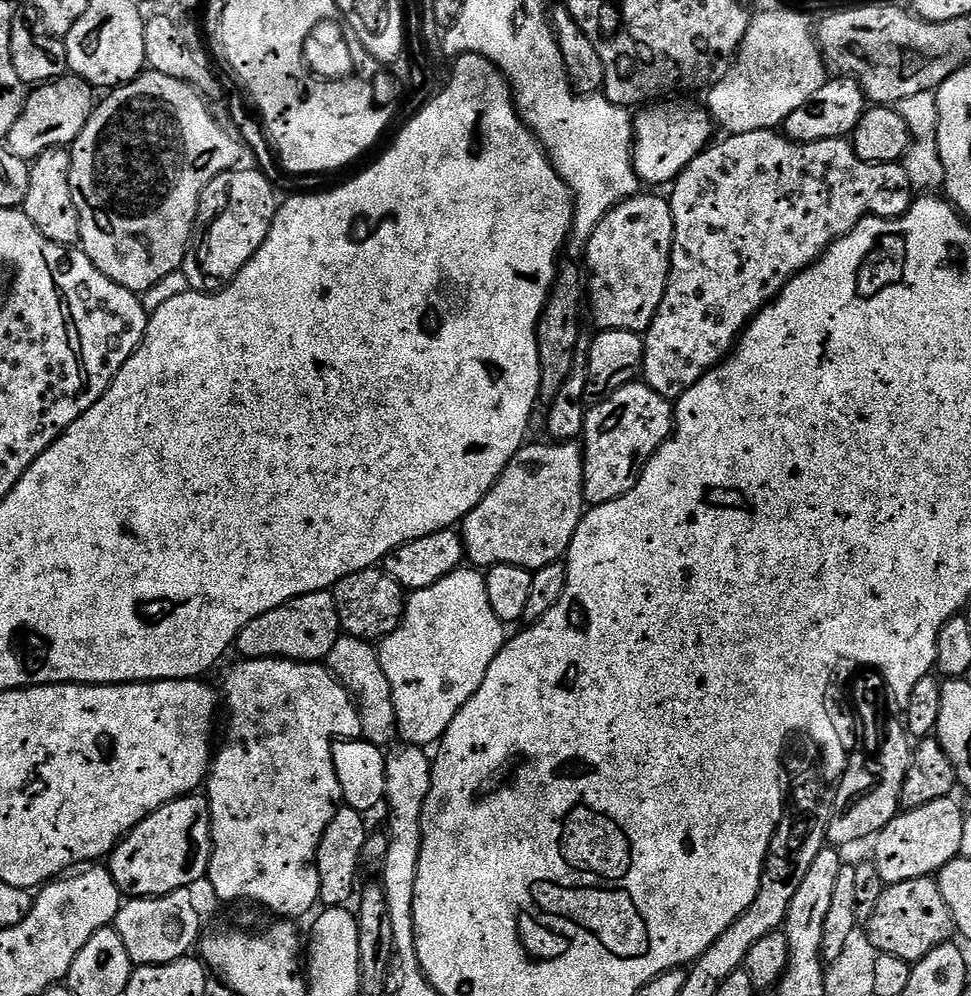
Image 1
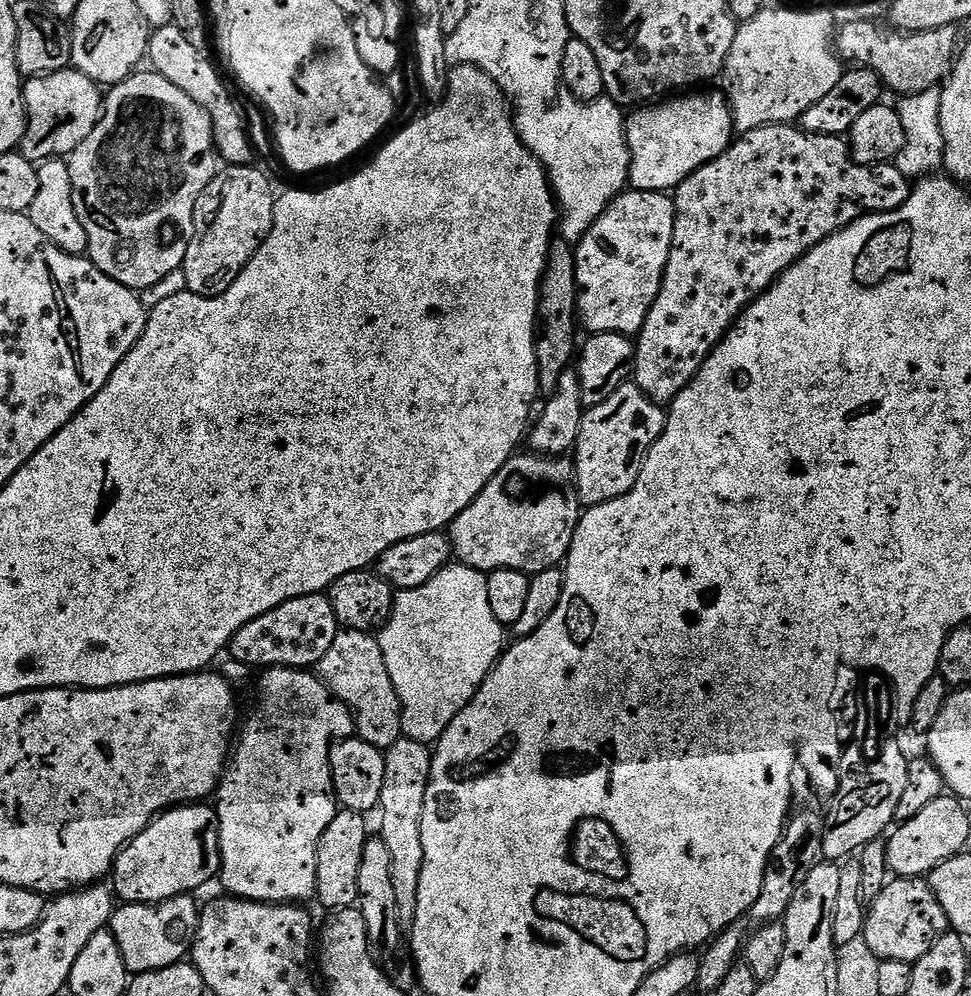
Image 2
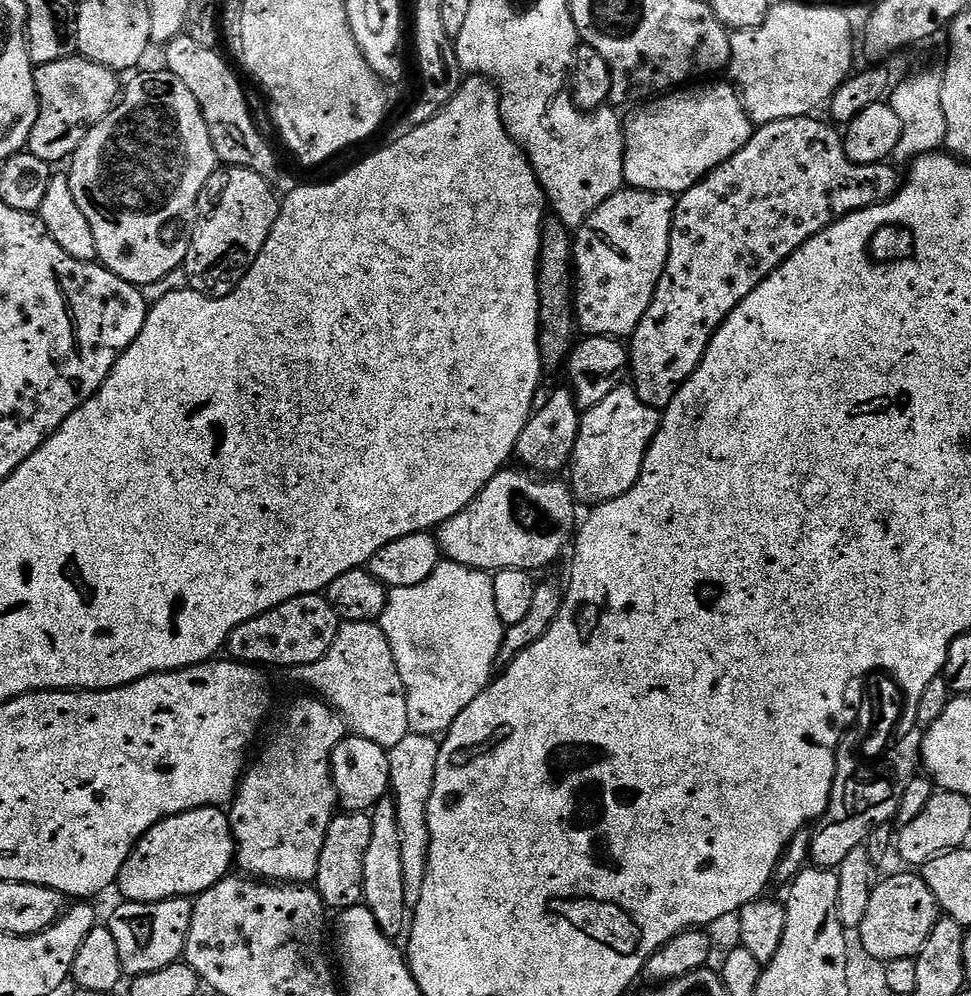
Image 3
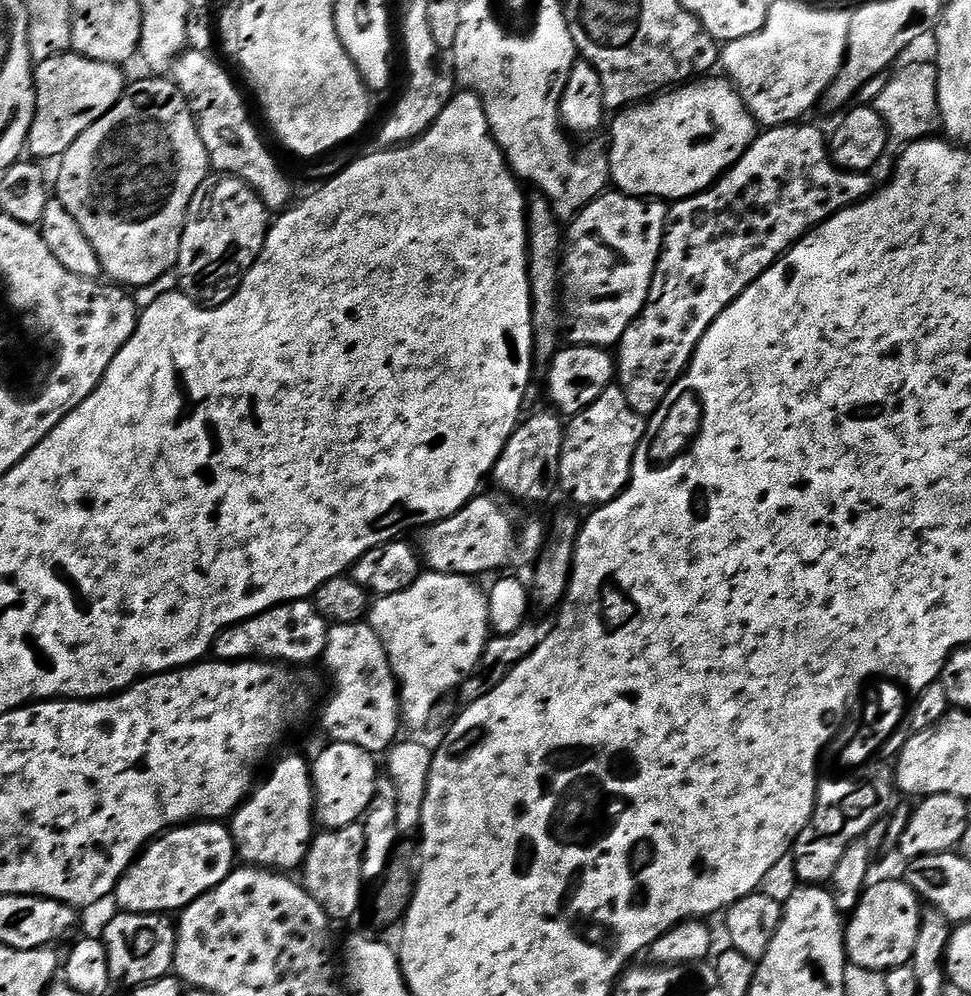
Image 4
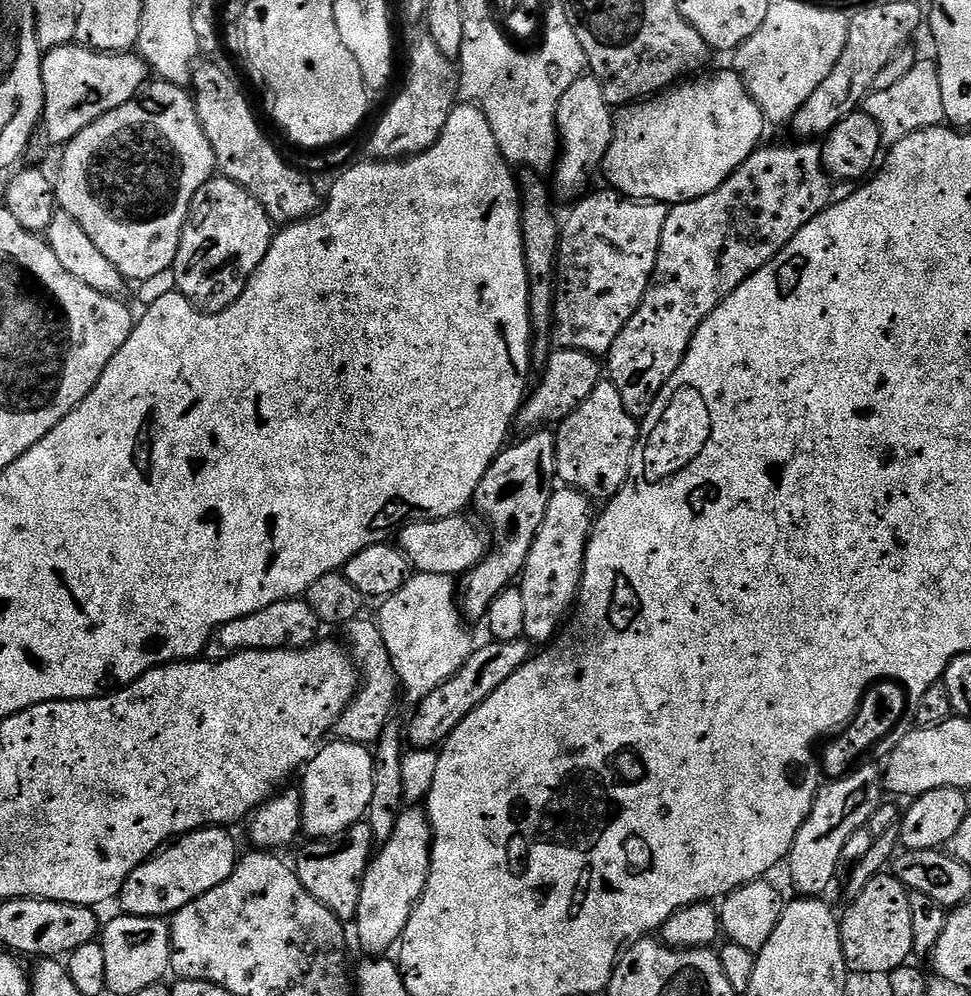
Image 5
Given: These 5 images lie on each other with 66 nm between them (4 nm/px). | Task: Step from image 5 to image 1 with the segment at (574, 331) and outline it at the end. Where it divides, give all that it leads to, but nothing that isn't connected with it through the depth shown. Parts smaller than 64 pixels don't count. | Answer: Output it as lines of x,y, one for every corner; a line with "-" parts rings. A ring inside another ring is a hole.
644,195
623,200
600,223
588,243
586,292
590,297
590,320
592,316
595,327
606,332
647,333
666,294
674,242
672,206
665,197

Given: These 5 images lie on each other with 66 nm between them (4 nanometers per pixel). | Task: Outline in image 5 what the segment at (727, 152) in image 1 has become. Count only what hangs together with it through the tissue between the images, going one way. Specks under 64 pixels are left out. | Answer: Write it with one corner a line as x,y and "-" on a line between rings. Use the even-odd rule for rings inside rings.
796,142
793,148
761,146
718,190
697,200
669,207
666,226
658,246
658,258
648,283
644,300
618,334
614,346
606,354
606,376
622,394
626,414
642,418
650,410
656,396
670,382
674,370
684,361
698,326
746,278
766,266
810,222
833,203
834,181
824,169
822,148
816,142

